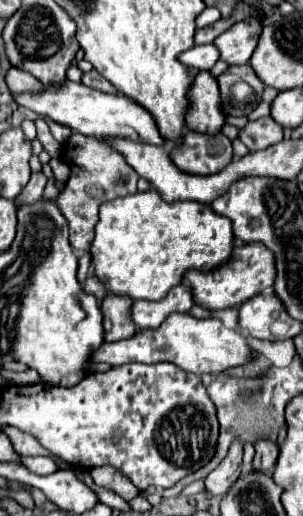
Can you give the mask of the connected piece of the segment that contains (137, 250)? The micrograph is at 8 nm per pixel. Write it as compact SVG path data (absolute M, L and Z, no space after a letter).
M150 189L146 193L126 195L100 205L100 221L96 225L96 237L92 241L90 255L98 279L110 293L128 295L134 301L160 301L172 287L182 283L182 277L188 269L196 267L200 271L210 271L222 261L228 261L232 249L232 223L228 223L224 215L212 213L210 205L200 205L198 201L172 201L172 205L168 205L160 193L156 193L156 189Z

